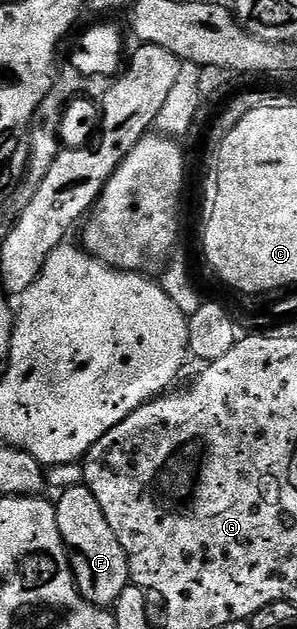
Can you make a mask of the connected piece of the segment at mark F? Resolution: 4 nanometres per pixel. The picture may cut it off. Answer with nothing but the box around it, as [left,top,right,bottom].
[55,484,131,608]

